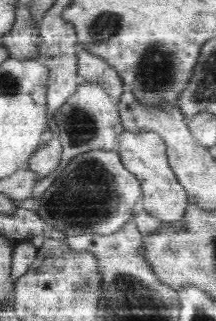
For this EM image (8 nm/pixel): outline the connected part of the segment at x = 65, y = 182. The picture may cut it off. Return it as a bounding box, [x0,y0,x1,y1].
[37,149,141,236]

